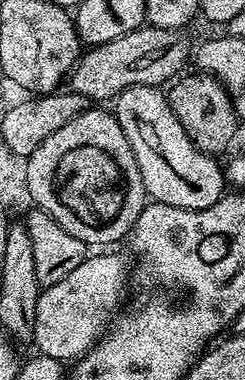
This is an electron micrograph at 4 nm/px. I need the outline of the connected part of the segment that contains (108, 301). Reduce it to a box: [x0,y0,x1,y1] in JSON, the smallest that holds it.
[32,251,125,363]

